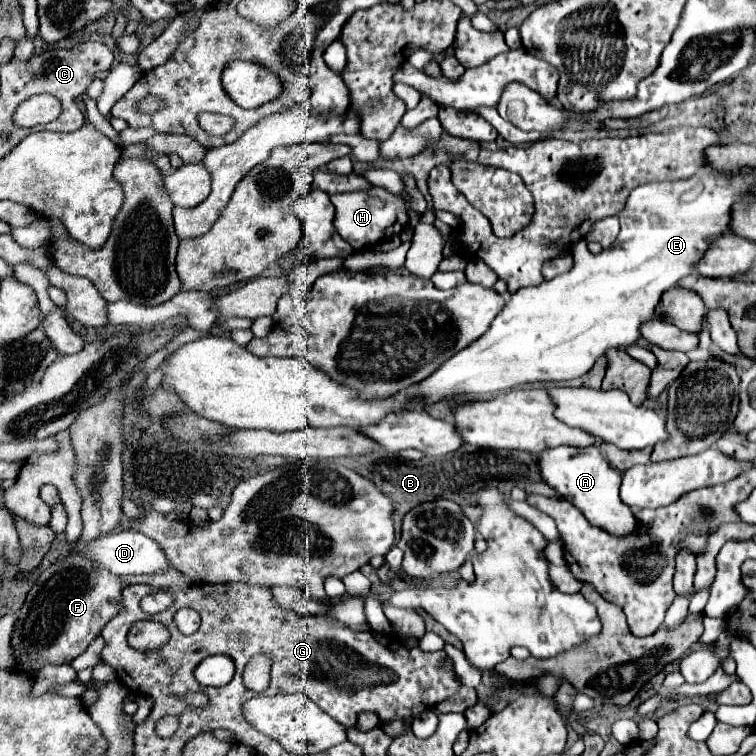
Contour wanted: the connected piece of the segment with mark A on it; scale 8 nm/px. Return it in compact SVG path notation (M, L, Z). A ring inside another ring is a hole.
M596 446L584 450L588 456L578 456L578 448L552 448L548 452L538 454L540 472L546 484L550 484L558 494L562 494L566 500L570 500L588 520L592 526L604 528L612 536L628 536L636 534L640 530L640 524L636 524L636 516L632 508L628 508L618 494L622 476L606 462L606 458L600 454Z

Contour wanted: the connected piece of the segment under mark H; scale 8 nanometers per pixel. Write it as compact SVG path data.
M402 174L406 186L410 186L410 194L408 196L396 196L390 194L384 188L372 188L368 192L348 192L348 194L332 194L330 200L336 206L336 218L334 218L334 226L338 230L338 234L352 244L354 250L364 250L370 248L374 244L378 244L384 236L392 236L392 234L400 234L402 228L408 224L408 208L416 208L418 212L426 210L426 200L424 196L418 192L416 182L412 176Z

